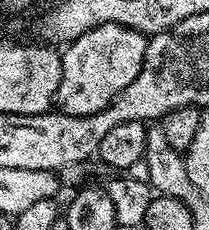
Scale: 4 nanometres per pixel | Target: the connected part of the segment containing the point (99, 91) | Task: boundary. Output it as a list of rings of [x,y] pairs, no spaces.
[[[104,23],[96,26],[95,29],[82,30],[60,54],[63,76],[60,77],[59,89],[55,96],[58,110],[69,116],[90,116],[91,113],[101,112],[142,71],[147,43],[148,38],[145,35],[129,26],[119,25],[118,23]]]

